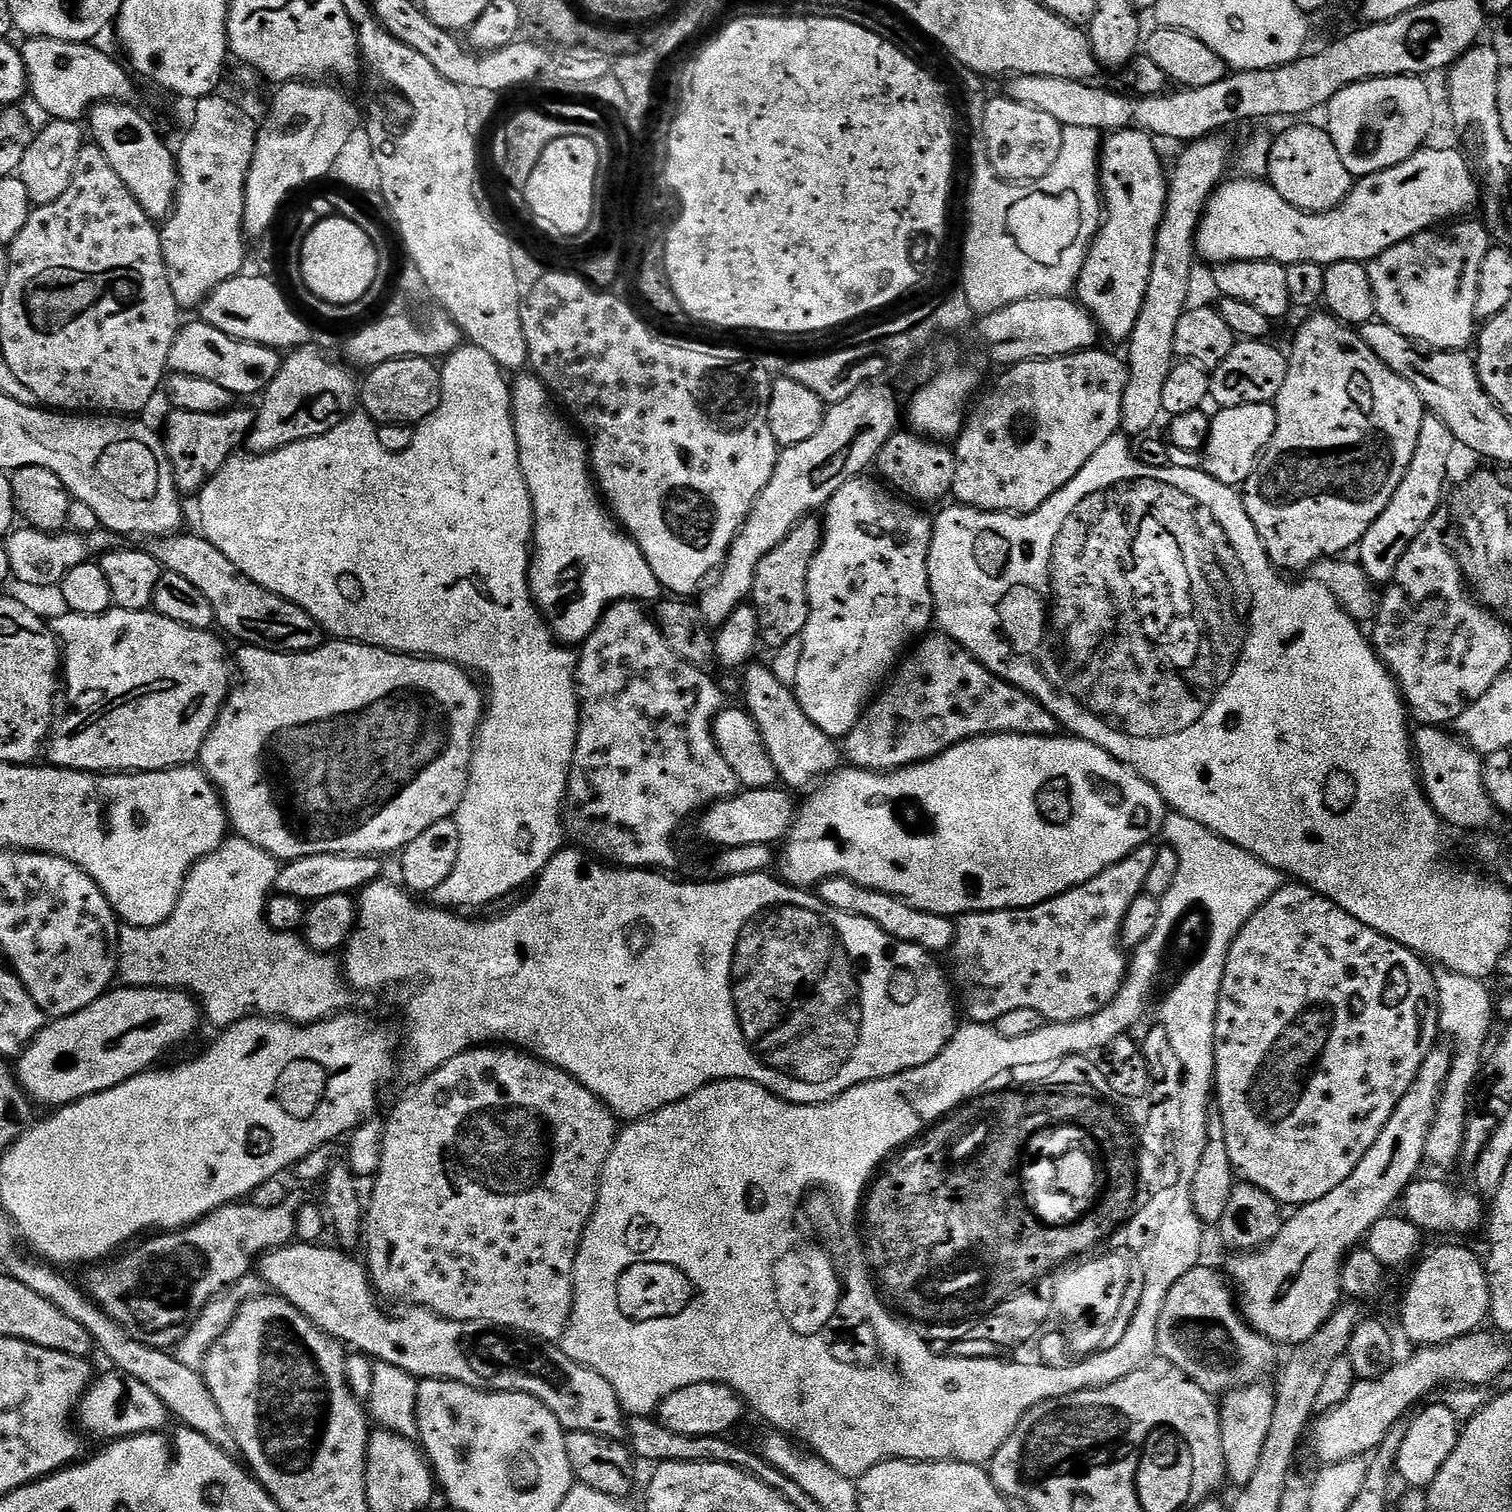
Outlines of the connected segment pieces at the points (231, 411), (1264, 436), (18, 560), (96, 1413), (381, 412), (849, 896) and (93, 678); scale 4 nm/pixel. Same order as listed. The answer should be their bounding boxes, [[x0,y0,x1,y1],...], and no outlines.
[[162,406,256,493],[1203,404,1276,486],[6,526,118,589],[74,1370,170,1442],[358,356,440,426],[818,876,956,954],[47,606,230,774]]

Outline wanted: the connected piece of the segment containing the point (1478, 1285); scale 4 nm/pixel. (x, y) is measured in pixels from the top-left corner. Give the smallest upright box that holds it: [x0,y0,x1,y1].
[1400,1243,1492,1345]

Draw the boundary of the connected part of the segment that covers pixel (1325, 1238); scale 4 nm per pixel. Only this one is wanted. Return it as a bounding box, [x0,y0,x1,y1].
[1228,1046,1454,1346]

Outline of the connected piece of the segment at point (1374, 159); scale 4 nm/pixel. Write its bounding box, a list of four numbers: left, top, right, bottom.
[1326,76,1434,178]

